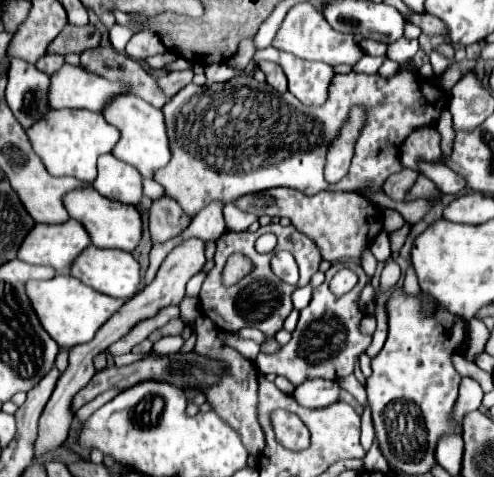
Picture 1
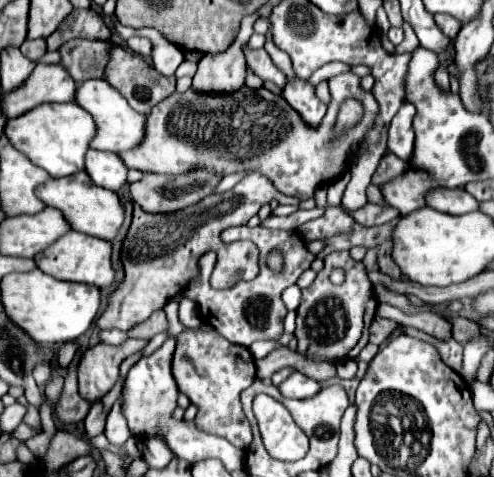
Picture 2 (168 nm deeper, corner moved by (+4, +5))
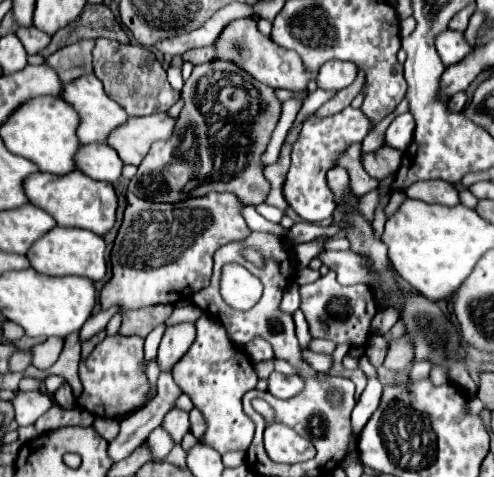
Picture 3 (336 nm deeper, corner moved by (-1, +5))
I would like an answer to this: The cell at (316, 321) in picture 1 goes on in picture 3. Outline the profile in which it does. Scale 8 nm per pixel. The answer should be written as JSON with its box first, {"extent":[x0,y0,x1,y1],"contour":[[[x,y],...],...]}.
{"extent":[300,270,378,346],"contour":[[[330,270],[316,282],[300,286],[300,310],[308,320],[312,338],[328,338],[336,344],[350,342],[352,346],[360,346],[366,344],[370,336],[370,322],[378,312],[378,306],[372,290],[366,284],[342,286],[338,284],[336,274]]]}

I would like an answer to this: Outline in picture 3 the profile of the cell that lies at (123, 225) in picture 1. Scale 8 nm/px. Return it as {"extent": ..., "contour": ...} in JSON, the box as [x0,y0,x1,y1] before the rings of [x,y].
{"extent":[24,170,118,236],"contour":[[[80,170],[68,172],[68,176],[36,172],[36,176],[28,176],[28,180],[24,182],[24,190],[28,192],[28,200],[32,200],[34,206],[50,212],[58,226],[84,228],[98,236],[104,236],[116,222],[118,198],[112,184],[92,180]]]}

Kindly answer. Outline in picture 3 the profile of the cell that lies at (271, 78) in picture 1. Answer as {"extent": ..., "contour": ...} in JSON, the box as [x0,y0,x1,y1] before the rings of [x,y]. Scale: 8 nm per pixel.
{"extent":[214,18,316,90],"contour":[[[256,18],[232,20],[214,42],[214,60],[232,60],[234,64],[238,64],[238,68],[246,70],[258,82],[272,88],[306,90],[306,84],[316,78],[316,72],[308,72],[296,52],[280,48],[278,44],[272,42],[270,36],[264,36],[258,30]]]}

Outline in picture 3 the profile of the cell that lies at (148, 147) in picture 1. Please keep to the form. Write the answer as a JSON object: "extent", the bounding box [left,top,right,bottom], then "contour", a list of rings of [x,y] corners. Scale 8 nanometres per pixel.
{"extent":[60,74,128,144],"contour":[[[86,74],[86,76],[72,80],[72,84],[64,84],[64,94],[60,94],[60,98],[64,102],[72,104],[72,108],[76,108],[76,112],[80,116],[80,128],[78,128],[80,144],[104,142],[116,126],[120,126],[122,122],[128,120],[128,114],[124,112],[124,108],[120,104],[116,104],[112,98],[108,98],[108,94],[102,88],[102,82],[94,74]]]}

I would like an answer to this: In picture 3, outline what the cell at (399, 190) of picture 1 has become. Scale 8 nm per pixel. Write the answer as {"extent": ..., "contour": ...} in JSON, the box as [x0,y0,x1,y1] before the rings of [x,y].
{"extent":[362,146,402,180],"contour":[[[382,146],[374,152],[368,152],[368,154],[362,154],[362,166],[364,170],[376,178],[376,180],[382,180],[386,178],[388,174],[396,172],[396,168],[400,168],[400,160],[402,160],[402,152],[396,150],[396,148],[390,148],[390,146]]]}

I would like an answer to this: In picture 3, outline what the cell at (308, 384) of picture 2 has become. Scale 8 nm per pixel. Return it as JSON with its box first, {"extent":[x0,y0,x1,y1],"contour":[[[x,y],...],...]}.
{"extent":[268,372,304,398],"contour":[[[272,372],[268,376],[268,392],[276,398],[290,398],[294,394],[298,394],[302,390],[304,382],[300,376],[296,374],[278,374],[278,372]]]}

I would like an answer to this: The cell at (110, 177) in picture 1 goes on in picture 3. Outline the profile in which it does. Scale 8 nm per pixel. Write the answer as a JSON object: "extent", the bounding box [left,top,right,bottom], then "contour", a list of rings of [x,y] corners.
{"extent":[76,144,122,184],"contour":[[[82,144],[80,152],[76,152],[76,168],[94,180],[104,180],[114,184],[122,174],[122,160],[104,144]]]}

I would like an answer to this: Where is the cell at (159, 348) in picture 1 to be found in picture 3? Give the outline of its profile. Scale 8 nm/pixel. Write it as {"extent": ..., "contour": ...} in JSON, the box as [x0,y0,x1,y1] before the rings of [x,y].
{"extent":[78,336,150,418],"contour":[[[106,336],[94,346],[88,358],[80,360],[78,374],[82,382],[82,394],[78,396],[78,406],[88,410],[92,416],[100,418],[122,418],[148,402],[150,382],[144,372],[144,340],[138,336]]]}

